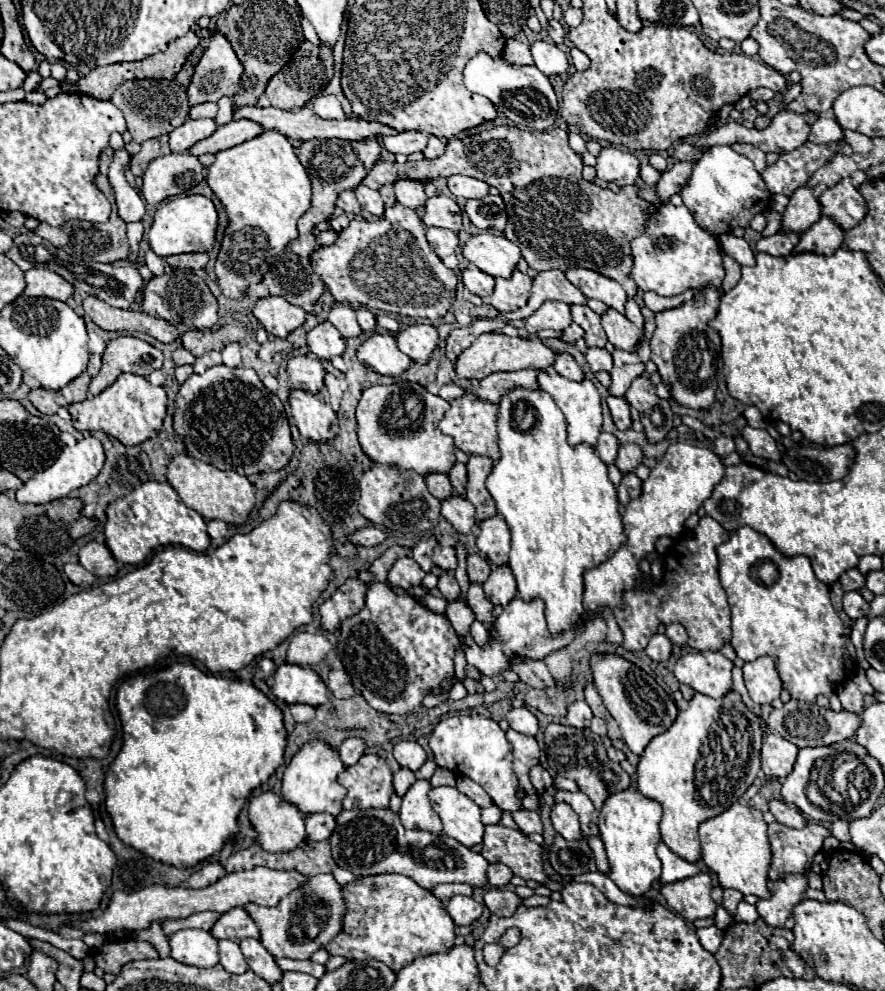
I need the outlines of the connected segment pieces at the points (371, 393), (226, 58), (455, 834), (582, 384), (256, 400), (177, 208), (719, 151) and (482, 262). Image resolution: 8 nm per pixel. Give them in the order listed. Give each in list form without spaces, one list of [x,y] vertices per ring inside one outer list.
[[[418,382],[368,386],[356,406],[360,446],[372,462],[394,464],[396,468],[414,470],[422,476],[430,472],[448,472],[456,462],[454,440],[436,428],[448,408],[450,404],[444,398],[430,394]]]
[[[216,32],[188,86],[188,104],[196,106],[204,102],[218,102],[222,96],[234,96],[242,70],[244,68],[228,40]]]
[[[452,786],[432,788],[430,800],[434,808],[442,812],[444,834],[464,842],[468,848],[482,842],[484,824],[480,820],[480,806],[474,800]]]
[[[538,370],[538,384],[542,390],[546,390],[548,394],[554,396],[556,404],[560,406],[560,410],[564,412],[566,416],[566,422],[568,422],[568,442],[572,446],[576,444],[596,444],[598,440],[598,434],[600,434],[600,428],[602,428],[602,408],[600,408],[600,394],[594,386],[594,382],[590,378],[584,378],[580,382],[574,382],[574,380],[568,380],[564,376],[560,376],[556,370]]]
[[[224,364],[212,366],[206,374],[192,374],[176,394],[176,412],[174,412],[174,430],[182,438],[188,456],[204,460],[220,470],[234,470],[244,476],[258,472],[282,470],[294,452],[290,438],[288,418],[284,414],[282,402],[260,382],[258,374],[250,368],[228,368]]]
[[[182,194],[164,202],[156,210],[152,228],[148,232],[148,240],[158,256],[184,254],[184,252],[210,252],[212,244],[216,242],[216,228],[218,228],[218,212],[212,200],[198,194],[196,196]]]
[[[730,146],[708,148],[696,162],[692,178],[680,190],[680,196],[686,208],[694,214],[696,222],[716,236],[722,232],[730,232],[736,226],[748,228],[752,216],[764,212],[772,198],[772,194],[764,186],[764,180],[754,170],[754,164],[746,156],[734,152]]]
[[[482,230],[480,234],[472,236],[464,244],[462,252],[468,262],[494,278],[512,276],[512,270],[520,260],[520,248],[504,234],[490,230]]]

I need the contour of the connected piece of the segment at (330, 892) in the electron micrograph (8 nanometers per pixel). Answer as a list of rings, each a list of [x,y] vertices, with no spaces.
[[[316,874],[308,876],[306,884],[284,896],[278,906],[268,908],[250,902],[244,908],[256,920],[262,934],[260,942],[272,956],[308,960],[312,952],[320,950],[328,940],[332,940],[332,936],[336,936],[336,932],[340,932],[340,920],[344,916],[342,886],[332,874]]]

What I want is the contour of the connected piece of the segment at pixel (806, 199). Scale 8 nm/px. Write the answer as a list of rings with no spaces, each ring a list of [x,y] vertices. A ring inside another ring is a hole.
[[[800,186],[792,198],[788,208],[784,210],[782,218],[782,230],[792,228],[792,232],[806,232],[814,222],[818,222],[822,216],[820,200],[814,196],[814,190],[810,186]]]

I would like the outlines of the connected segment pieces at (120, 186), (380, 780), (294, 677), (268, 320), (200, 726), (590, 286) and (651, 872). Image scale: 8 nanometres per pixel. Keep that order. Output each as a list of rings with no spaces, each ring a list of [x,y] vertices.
[[[126,148],[114,150],[114,158],[108,166],[108,180],[116,192],[118,214],[124,222],[138,222],[144,216],[144,200],[142,196],[128,184],[124,176],[124,168],[130,162],[130,154]]]
[[[364,754],[354,766],[340,774],[340,784],[348,790],[342,806],[352,808],[386,808],[392,788],[392,770],[376,754]]]
[[[280,664],[274,674],[272,692],[286,704],[310,704],[320,706],[328,702],[328,688],[322,678],[312,670],[298,664]]]
[[[266,296],[260,298],[252,310],[252,314],[262,322],[268,334],[288,336],[292,330],[304,324],[306,312],[300,306],[290,304],[282,296]]]
[[[176,662],[176,664],[168,666],[166,670],[162,668],[154,674],[138,674],[138,676],[126,678],[118,686],[116,708],[118,708],[118,716],[120,716],[120,722],[122,722],[124,744],[122,744],[120,754],[116,756],[116,760],[110,764],[110,768],[106,772],[104,792],[106,792],[106,810],[112,818],[112,824],[114,824],[114,830],[118,834],[118,838],[124,844],[134,846],[136,850],[144,852],[146,856],[150,856],[154,860],[160,860],[164,864],[170,864],[174,868],[192,868],[198,862],[202,862],[202,860],[210,858],[212,854],[220,852],[224,842],[238,832],[236,820],[238,820],[238,814],[244,808],[246,798],[250,796],[250,792],[254,788],[258,788],[262,782],[266,782],[276,772],[276,768],[284,762],[286,728],[284,728],[284,716],[282,716],[280,708],[266,694],[262,694],[258,688],[254,688],[252,684],[248,684],[244,680],[234,680],[234,678],[202,672],[192,662]]]
[[[570,268],[566,272],[566,276],[576,288],[580,288],[584,292],[586,298],[602,300],[606,306],[612,306],[624,314],[626,292],[616,280],[606,278],[600,272],[594,272],[588,268]]]
[[[620,790],[606,798],[600,810],[600,838],[606,846],[606,854],[612,866],[610,878],[620,890],[626,890],[632,896],[644,896],[650,886],[654,886],[662,872],[662,862],[656,856],[656,844],[660,842],[660,824],[662,806],[660,802],[644,796],[640,790]]]

